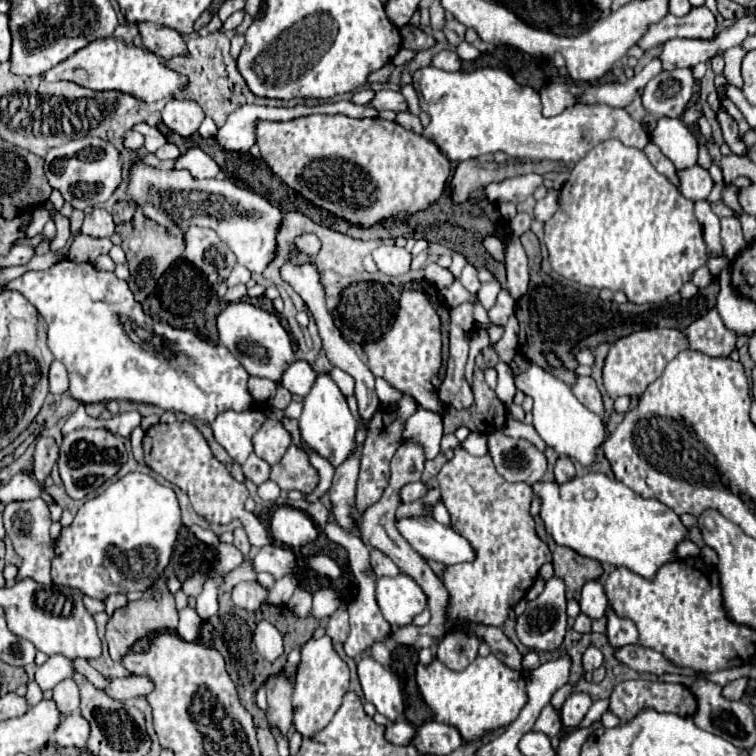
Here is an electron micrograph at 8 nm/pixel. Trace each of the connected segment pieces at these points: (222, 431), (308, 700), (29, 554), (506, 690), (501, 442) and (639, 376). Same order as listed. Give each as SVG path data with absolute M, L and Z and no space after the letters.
M226 410L212 422L216 442L238 464L244 464L252 452L252 434L262 426L266 414L262 410L234 412Z
M318 638L318 640L308 640L302 646L302 660L296 672L296 684L294 684L294 696L292 696L292 706L294 706L294 728L302 736L312 736L314 732L322 730L334 716L334 712L342 704L342 696L348 690L350 682L350 672L346 662L334 652L330 638Z
M34 498L34 500L22 500L22 502L12 502L6 504L4 510L4 528L8 538L14 544L14 550L22 556L22 566L18 568L16 580L24 580L24 578L32 578L40 584L50 584L50 560L54 556L52 552L52 542L50 542L50 512L48 512L48 504L42 498Z
M494 654L476 660L462 672L448 670L440 660L432 660L428 666L416 666L416 684L422 700L434 712L436 720L452 724L464 742L474 742L484 734L506 728L516 720L522 706L526 704L526 682L524 674L504 666Z
M494 432L488 436L488 454L498 474L508 482L534 484L546 472L546 456L524 438Z
M654 328L654 330L642 330L634 332L630 336L620 338L616 344L612 344L606 364L604 364L604 386L612 398L618 396L640 396L650 382L654 382L664 366L682 350L688 348L688 340L680 330L672 328Z

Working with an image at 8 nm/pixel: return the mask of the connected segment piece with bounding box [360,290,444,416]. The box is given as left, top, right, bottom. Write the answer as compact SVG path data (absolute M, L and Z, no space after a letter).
M404 290L398 300L398 312L392 328L380 336L380 340L372 340L372 344L362 344L360 348L368 358L368 368L374 376L384 378L402 394L412 396L422 408L444 416L444 404L440 404L438 392L432 386L432 378L438 374L442 364L440 318L422 292Z

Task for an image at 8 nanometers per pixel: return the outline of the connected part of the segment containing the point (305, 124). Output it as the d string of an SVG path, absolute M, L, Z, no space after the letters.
M312 114L288 122L260 122L256 124L256 146L266 164L286 186L302 194L314 206L358 228L370 228L396 214L416 214L430 208L444 194L450 176L450 160L432 140L384 118Z

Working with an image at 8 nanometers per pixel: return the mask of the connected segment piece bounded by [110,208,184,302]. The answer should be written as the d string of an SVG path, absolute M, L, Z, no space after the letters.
M136 208L134 216L130 222L118 224L116 232L110 236L110 240L114 244L118 244L124 252L126 252L126 260L128 260L128 270L130 270L130 278L134 284L130 284L132 294L138 302L144 302L146 296L154 290L158 278L168 270L168 266L182 256L184 252L184 240L182 240L182 232L174 230L168 232L164 226L148 220L140 208Z

